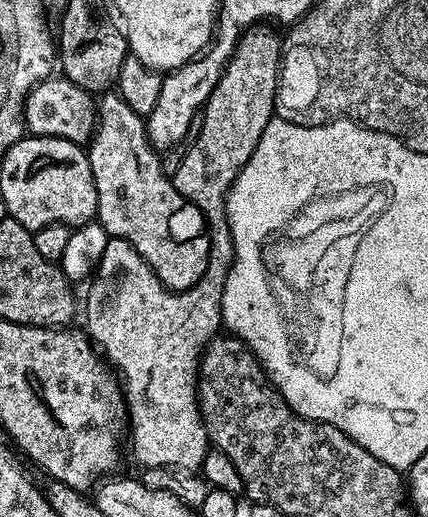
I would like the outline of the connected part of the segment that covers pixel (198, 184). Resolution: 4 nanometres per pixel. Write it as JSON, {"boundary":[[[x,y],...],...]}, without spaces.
{"boundary":[[[260,24],[246,31],[239,39],[231,63],[227,65],[213,96],[207,101],[207,109],[201,115],[201,125],[194,135],[195,143],[193,138],[186,147],[187,155],[184,156],[179,171],[173,174],[173,181],[181,196],[201,208],[201,212],[207,217],[211,235],[211,263],[205,276],[192,290],[186,290],[184,294],[174,294],[164,288],[153,268],[149,268],[145,259],[128,242],[112,238],[90,283],[92,286],[87,294],[85,330],[104,359],[114,369],[116,366],[123,377],[123,390],[127,393],[127,414],[131,417],[131,438],[135,441],[135,458],[141,467],[148,470],[166,467],[175,472],[181,471],[179,469],[198,471],[209,453],[207,427],[203,425],[201,402],[198,398],[199,380],[203,353],[220,337],[224,329],[223,297],[227,277],[231,274],[231,267],[235,265],[235,245],[226,216],[227,193],[233,188],[245,164],[249,164],[261,143],[265,128],[269,128],[269,124],[276,117],[275,101],[279,91],[279,73],[283,71],[285,42],[271,30],[274,29]]]}

